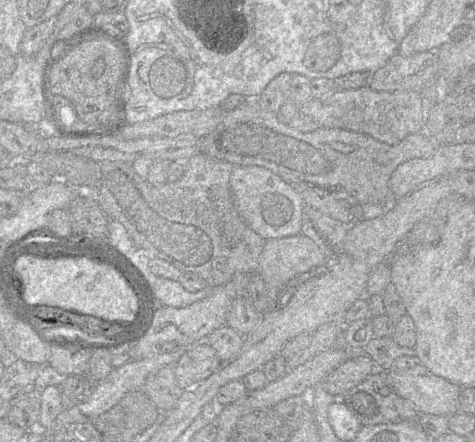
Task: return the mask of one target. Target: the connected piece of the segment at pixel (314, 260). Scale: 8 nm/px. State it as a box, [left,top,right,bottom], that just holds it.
[257,234,327,308]

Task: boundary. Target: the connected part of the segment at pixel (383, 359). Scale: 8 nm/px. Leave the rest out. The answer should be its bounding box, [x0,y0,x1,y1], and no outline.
[364,337,415,371]

